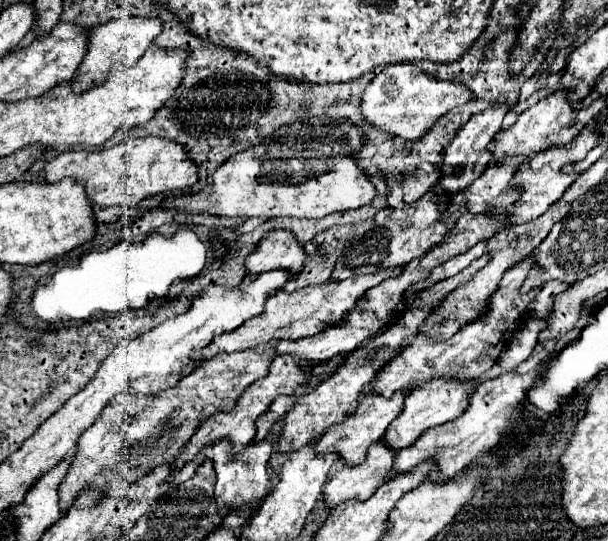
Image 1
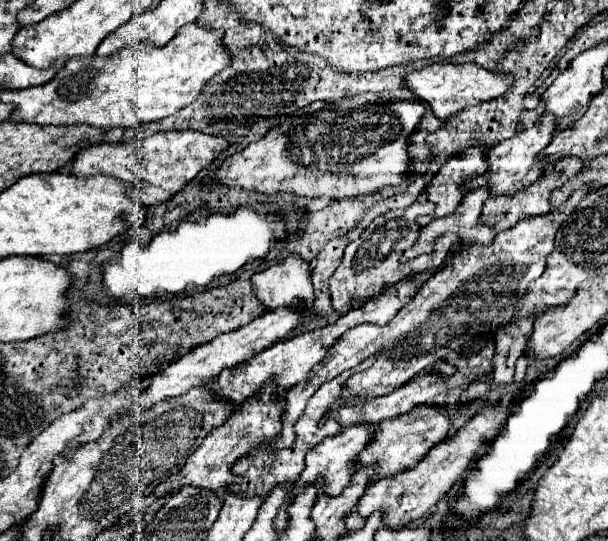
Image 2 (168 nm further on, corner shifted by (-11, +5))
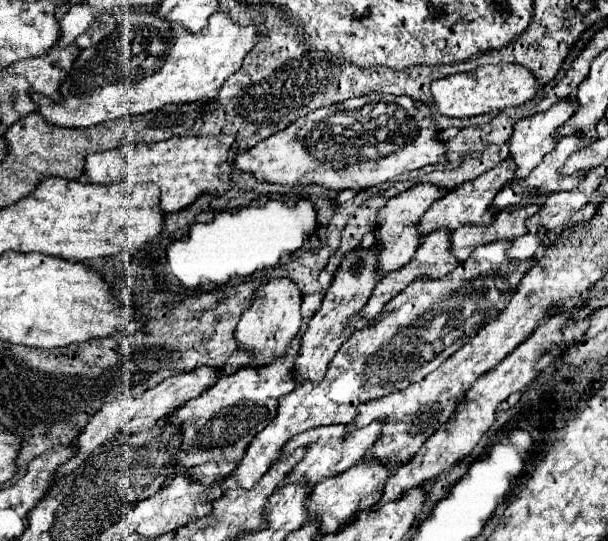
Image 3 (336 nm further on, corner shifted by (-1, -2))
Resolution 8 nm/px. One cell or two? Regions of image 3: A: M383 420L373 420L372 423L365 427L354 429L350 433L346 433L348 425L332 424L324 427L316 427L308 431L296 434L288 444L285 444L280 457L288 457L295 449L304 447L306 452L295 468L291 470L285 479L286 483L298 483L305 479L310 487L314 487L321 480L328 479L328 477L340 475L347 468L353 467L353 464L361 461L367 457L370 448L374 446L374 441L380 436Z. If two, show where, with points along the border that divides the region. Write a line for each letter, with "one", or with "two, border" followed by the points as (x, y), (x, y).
A: one

